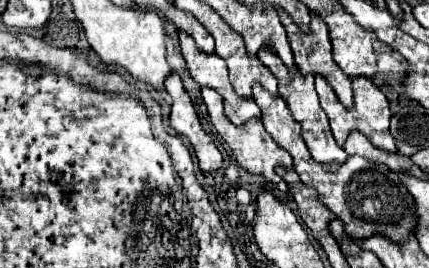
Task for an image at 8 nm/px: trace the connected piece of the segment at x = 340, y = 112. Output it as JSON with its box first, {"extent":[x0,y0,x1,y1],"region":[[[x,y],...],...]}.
{"extent":[315,75,397,151],"region":[[[315,75],[317,83],[315,83],[315,89],[319,93],[319,99],[321,99],[321,107],[325,109],[327,117],[329,117],[329,127],[331,127],[331,133],[335,137],[335,141],[339,145],[345,143],[345,135],[351,133],[351,129],[357,129],[361,131],[369,141],[373,141],[373,145],[377,145],[379,149],[385,149],[385,151],[397,151],[395,149],[395,141],[389,133],[389,119],[391,119],[391,111],[389,111],[389,101],[385,97],[385,93],[369,79],[369,77],[357,77],[353,79],[353,109],[347,109],[341,105],[341,101],[337,101],[337,95],[333,93],[333,89],[329,87],[329,83],[321,77],[321,75]]]}

